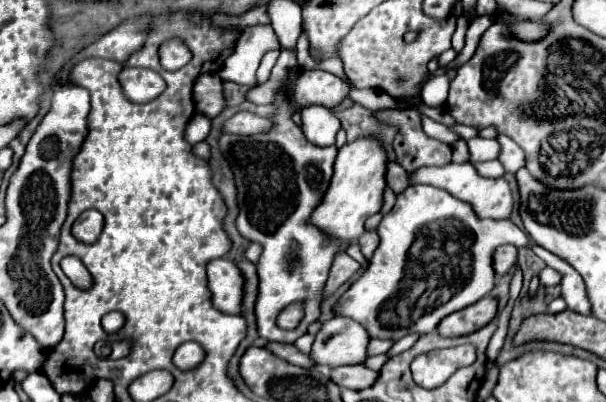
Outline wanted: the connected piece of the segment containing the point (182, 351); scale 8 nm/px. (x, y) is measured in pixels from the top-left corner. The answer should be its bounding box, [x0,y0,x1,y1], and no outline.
[174,342,204,370]

